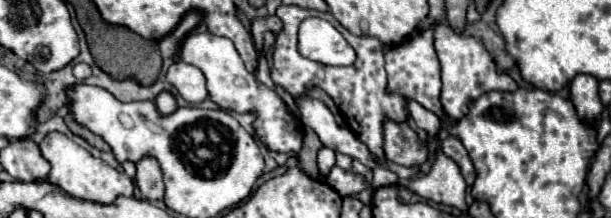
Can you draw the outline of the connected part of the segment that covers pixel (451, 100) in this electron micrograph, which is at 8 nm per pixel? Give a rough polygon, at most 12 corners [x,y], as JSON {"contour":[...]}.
{"contour":[[435,26],[451,122],[491,90],[515,92],[479,38]]}

